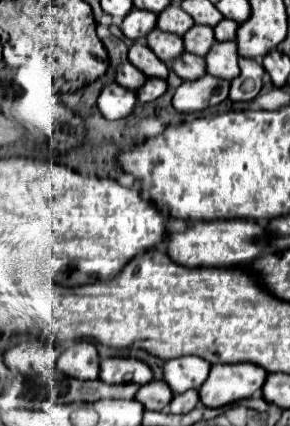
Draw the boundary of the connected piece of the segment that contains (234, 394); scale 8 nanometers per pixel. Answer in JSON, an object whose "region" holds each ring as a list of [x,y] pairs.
{"region":[[[249,363],[213,365],[207,381],[199,389],[199,401],[209,407],[225,407],[241,399],[253,397],[265,383],[267,373]]]}

